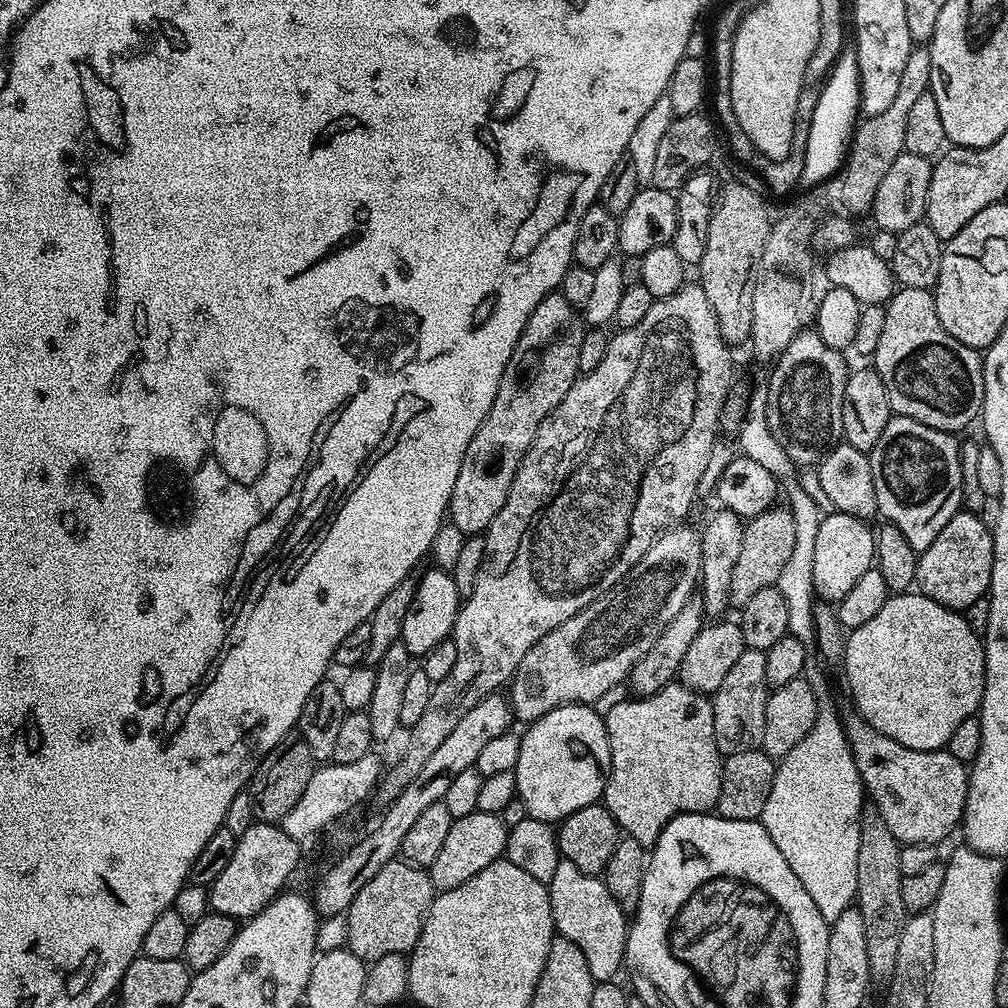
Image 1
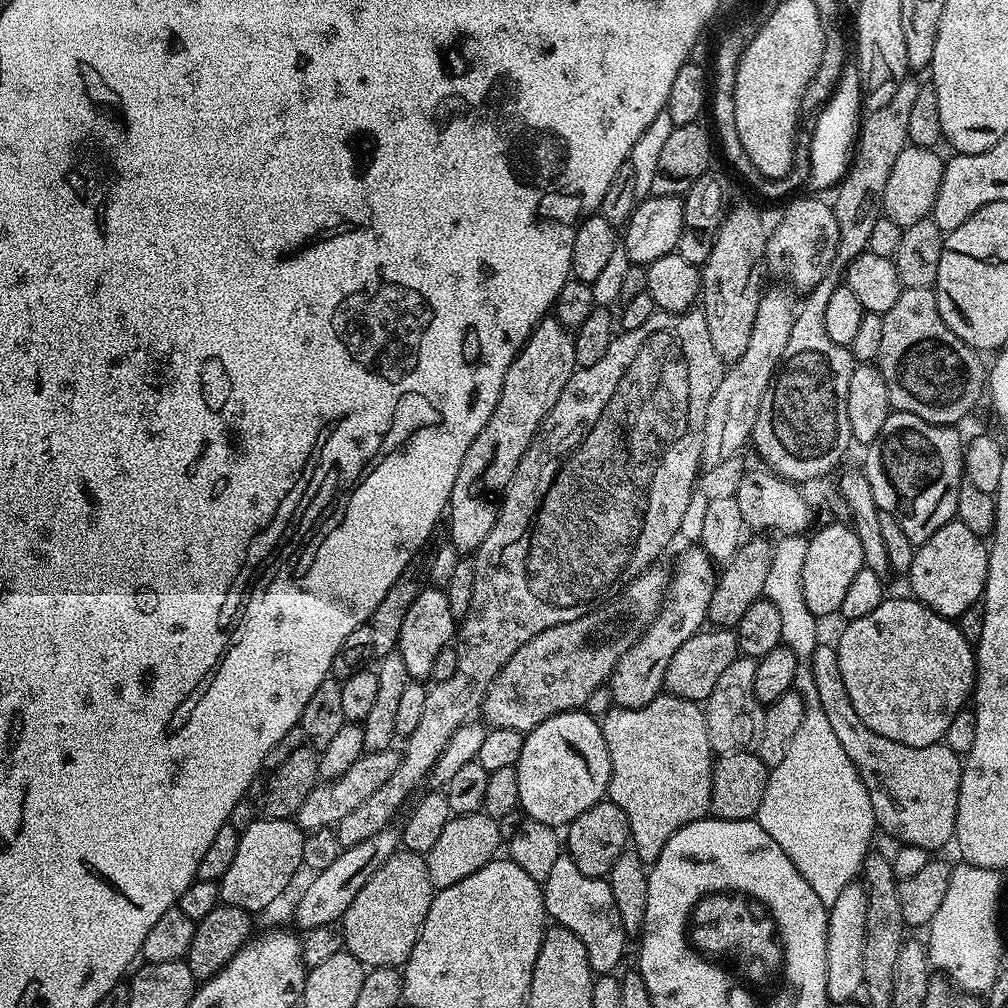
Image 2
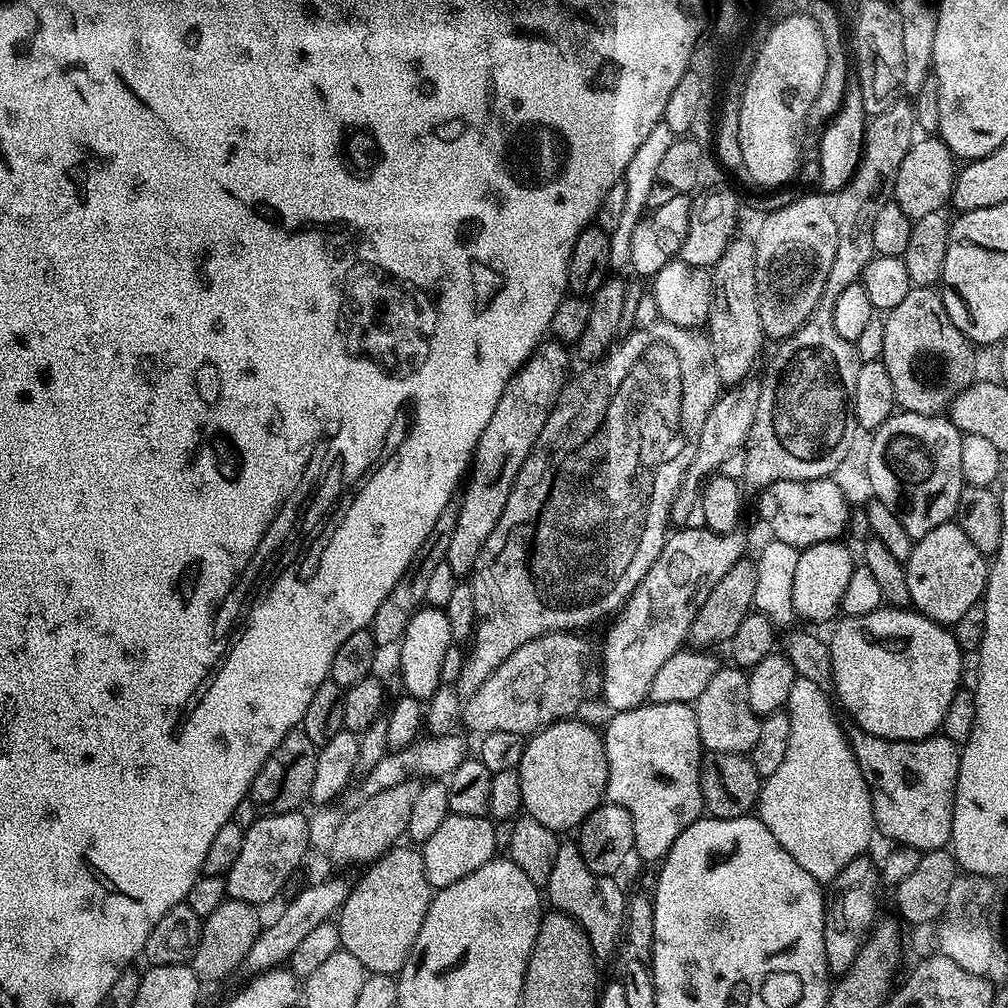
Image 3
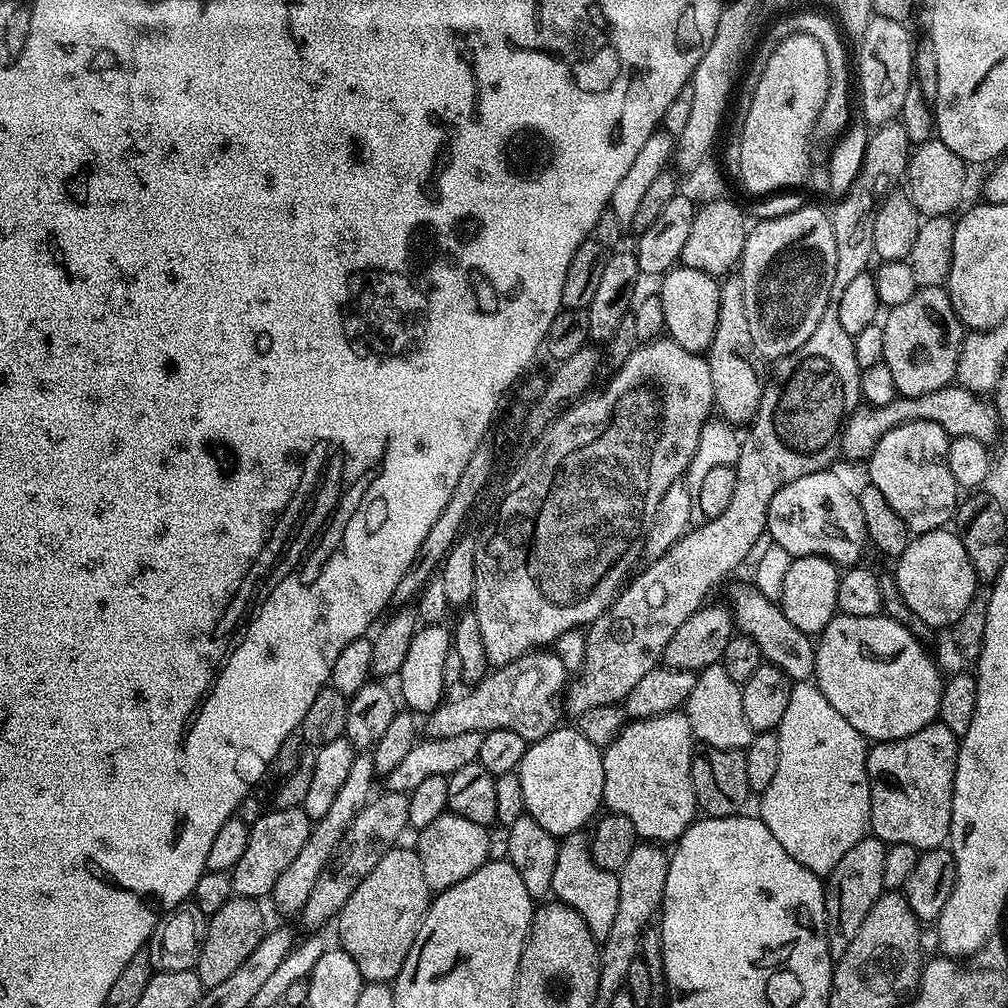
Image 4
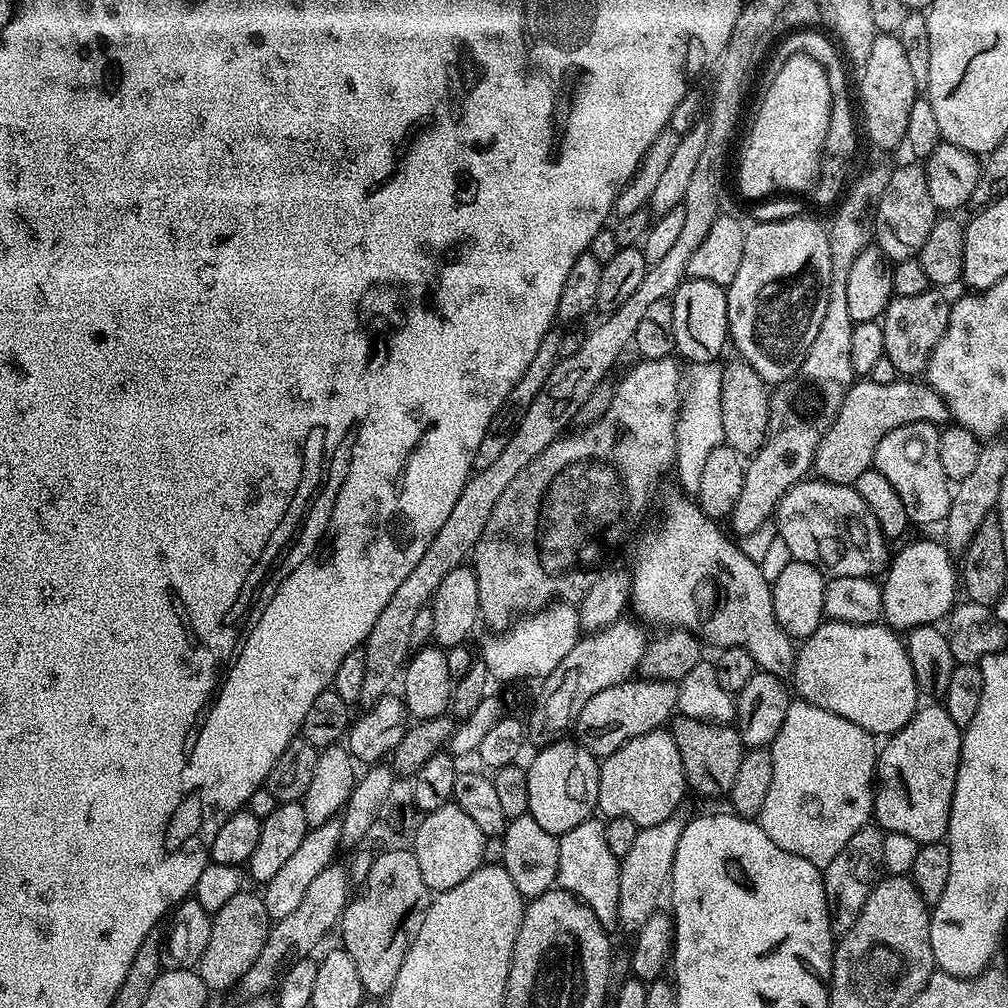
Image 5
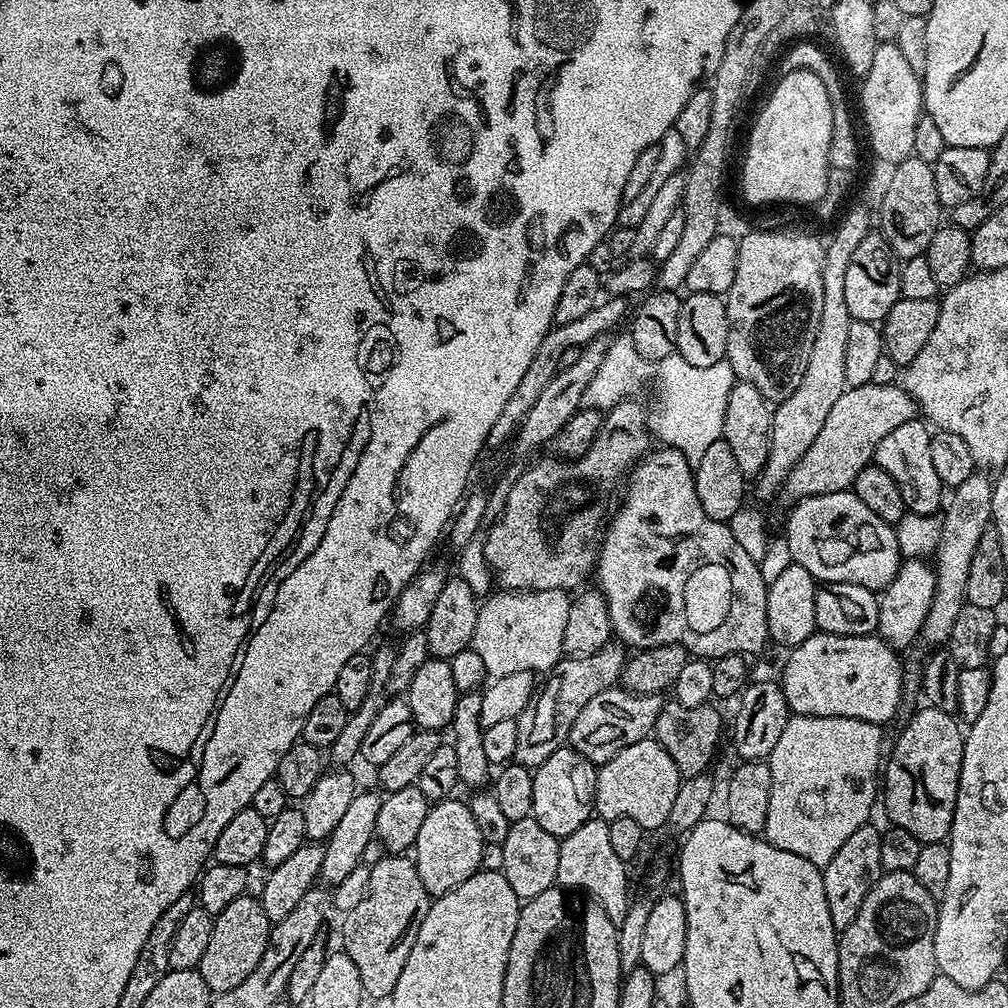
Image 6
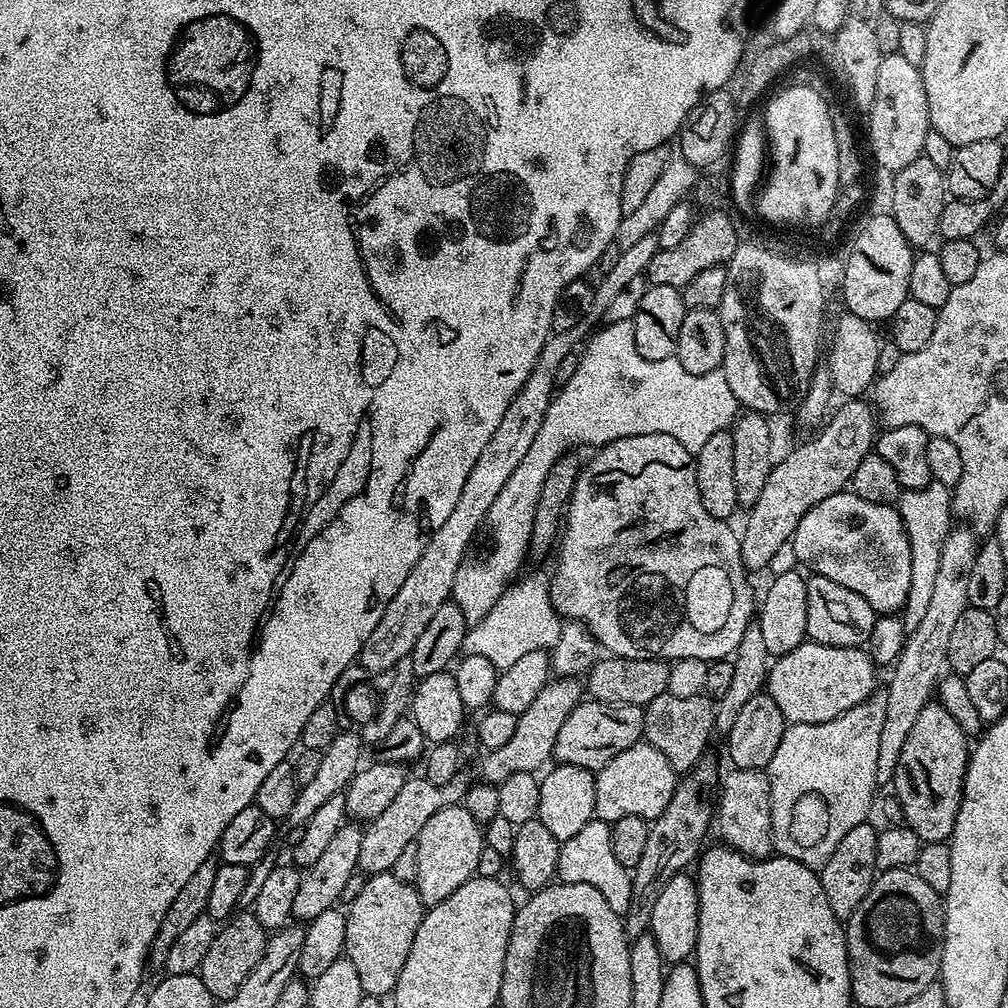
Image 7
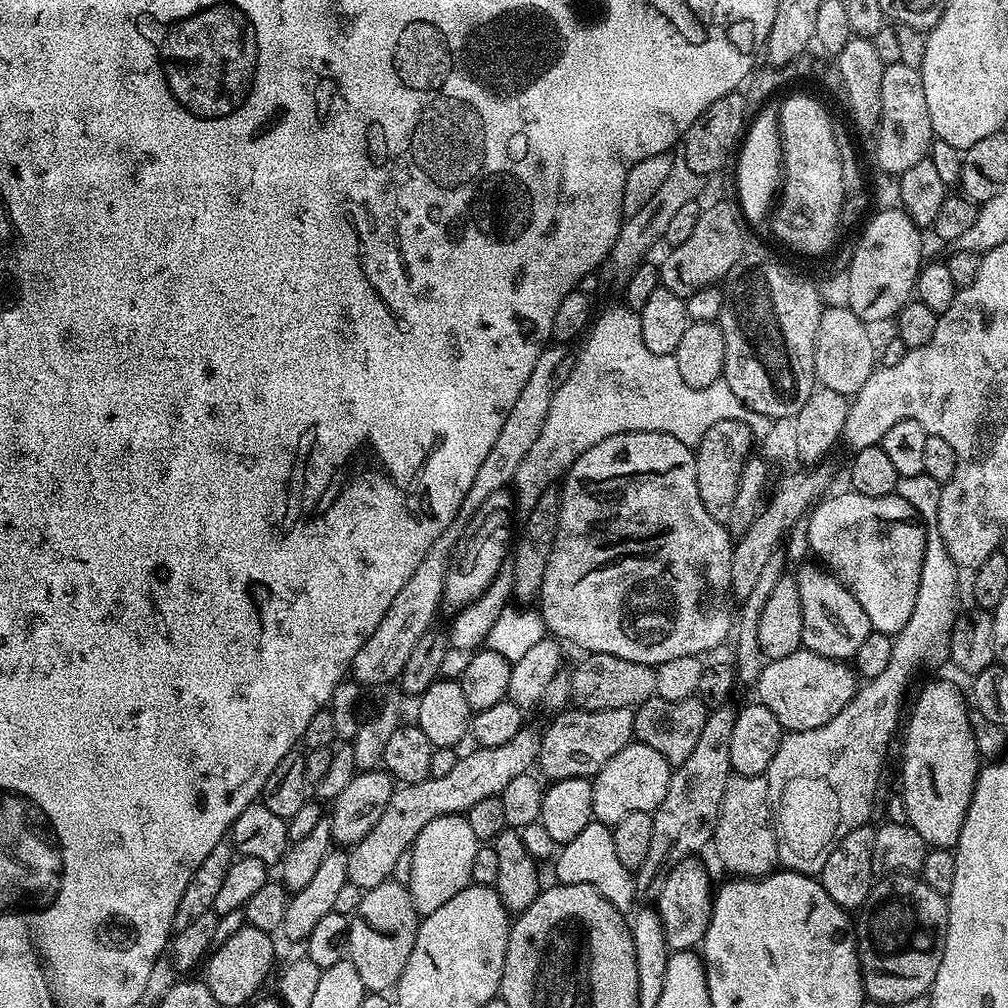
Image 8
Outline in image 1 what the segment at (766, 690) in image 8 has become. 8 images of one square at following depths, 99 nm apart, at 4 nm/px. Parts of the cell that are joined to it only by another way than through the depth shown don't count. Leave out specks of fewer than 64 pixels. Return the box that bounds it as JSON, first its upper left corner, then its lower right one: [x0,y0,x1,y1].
[843,590,986,752]

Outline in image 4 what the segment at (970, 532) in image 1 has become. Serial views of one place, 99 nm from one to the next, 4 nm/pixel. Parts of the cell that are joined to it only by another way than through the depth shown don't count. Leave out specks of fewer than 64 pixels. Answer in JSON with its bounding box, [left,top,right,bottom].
[894,527,978,630]

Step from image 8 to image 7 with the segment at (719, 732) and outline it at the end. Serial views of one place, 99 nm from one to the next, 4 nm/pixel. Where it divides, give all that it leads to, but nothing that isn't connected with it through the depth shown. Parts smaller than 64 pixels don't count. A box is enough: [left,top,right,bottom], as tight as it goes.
[623,758,718,939]

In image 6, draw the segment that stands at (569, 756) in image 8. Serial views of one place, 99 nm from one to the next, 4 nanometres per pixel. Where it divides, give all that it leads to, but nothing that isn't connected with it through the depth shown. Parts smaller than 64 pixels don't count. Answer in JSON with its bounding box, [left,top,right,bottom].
[568,686,665,765]

